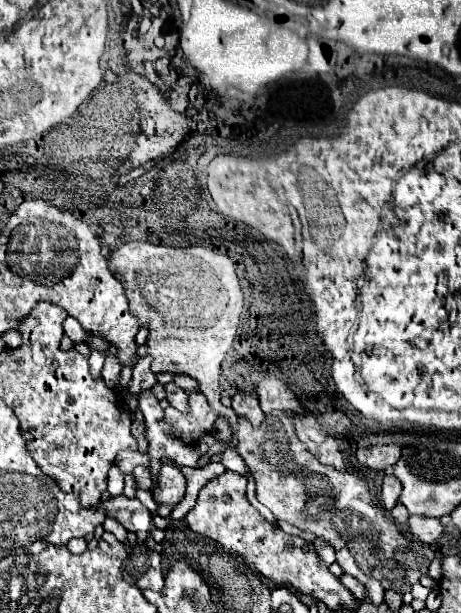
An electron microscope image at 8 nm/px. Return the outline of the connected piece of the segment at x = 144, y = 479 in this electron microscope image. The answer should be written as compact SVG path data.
M137 466L133 470L133 476L135 476L137 488L141 488L141 490L149 490L151 488L151 474L149 474L147 466Z

